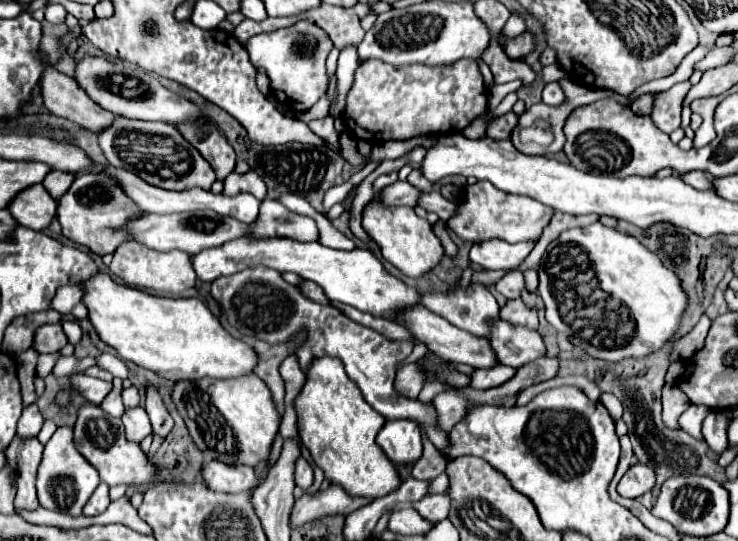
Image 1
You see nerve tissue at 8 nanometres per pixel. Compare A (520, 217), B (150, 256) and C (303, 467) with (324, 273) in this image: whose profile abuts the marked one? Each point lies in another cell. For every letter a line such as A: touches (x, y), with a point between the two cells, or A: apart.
A: apart
B: touches (193, 267)
C: apart

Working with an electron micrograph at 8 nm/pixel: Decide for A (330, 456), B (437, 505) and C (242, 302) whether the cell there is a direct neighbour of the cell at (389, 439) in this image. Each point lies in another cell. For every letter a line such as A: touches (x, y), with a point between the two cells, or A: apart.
A: touches (380, 446)
B: apart
C: touches (404, 419)

